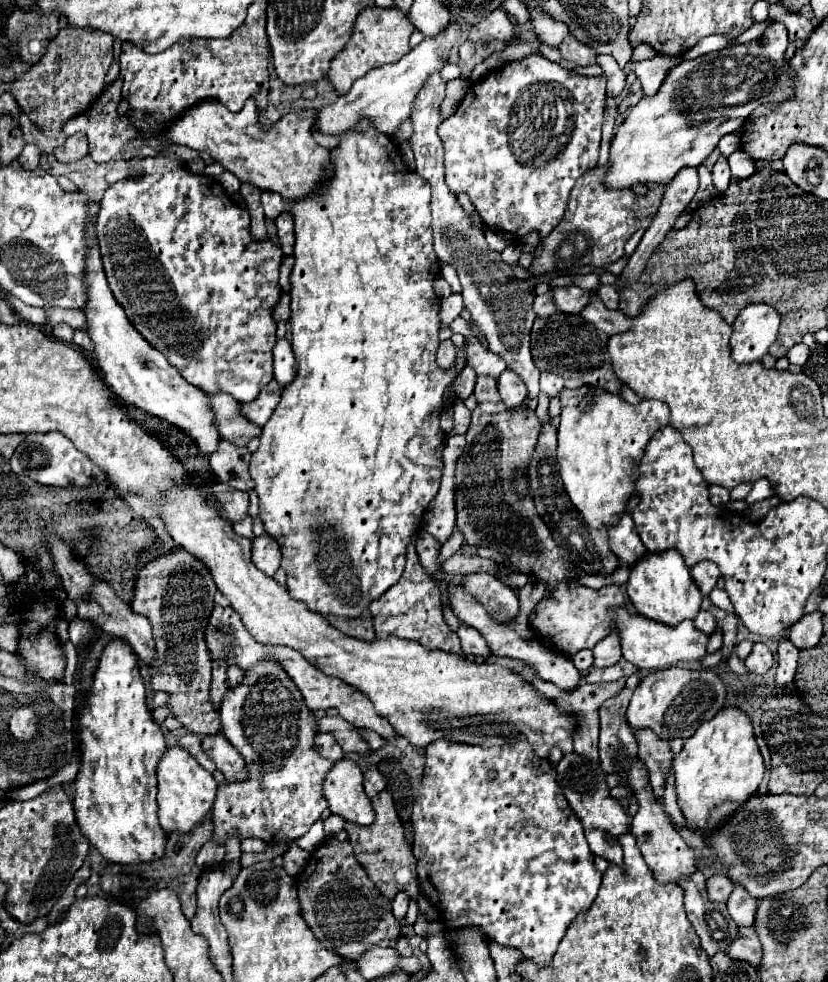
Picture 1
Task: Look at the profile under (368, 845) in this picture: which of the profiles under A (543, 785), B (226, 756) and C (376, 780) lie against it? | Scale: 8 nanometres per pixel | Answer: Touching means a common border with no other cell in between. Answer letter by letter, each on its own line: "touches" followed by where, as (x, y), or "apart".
A: touches (417, 881)
B: apart
C: touches (377, 793)

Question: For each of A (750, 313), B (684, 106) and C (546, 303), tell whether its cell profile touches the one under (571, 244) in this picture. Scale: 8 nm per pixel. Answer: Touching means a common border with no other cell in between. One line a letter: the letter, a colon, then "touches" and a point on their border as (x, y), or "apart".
A: apart
B: touches (609, 187)
C: apart

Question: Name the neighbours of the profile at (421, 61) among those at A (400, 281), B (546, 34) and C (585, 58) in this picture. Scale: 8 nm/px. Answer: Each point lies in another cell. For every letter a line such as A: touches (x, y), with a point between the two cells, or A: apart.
A: touches (373, 124)
B: apart
C: apart

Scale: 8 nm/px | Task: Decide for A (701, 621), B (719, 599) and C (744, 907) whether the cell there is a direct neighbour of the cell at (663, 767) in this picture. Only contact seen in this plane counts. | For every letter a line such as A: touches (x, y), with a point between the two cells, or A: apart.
A: apart
B: apart
C: apart

